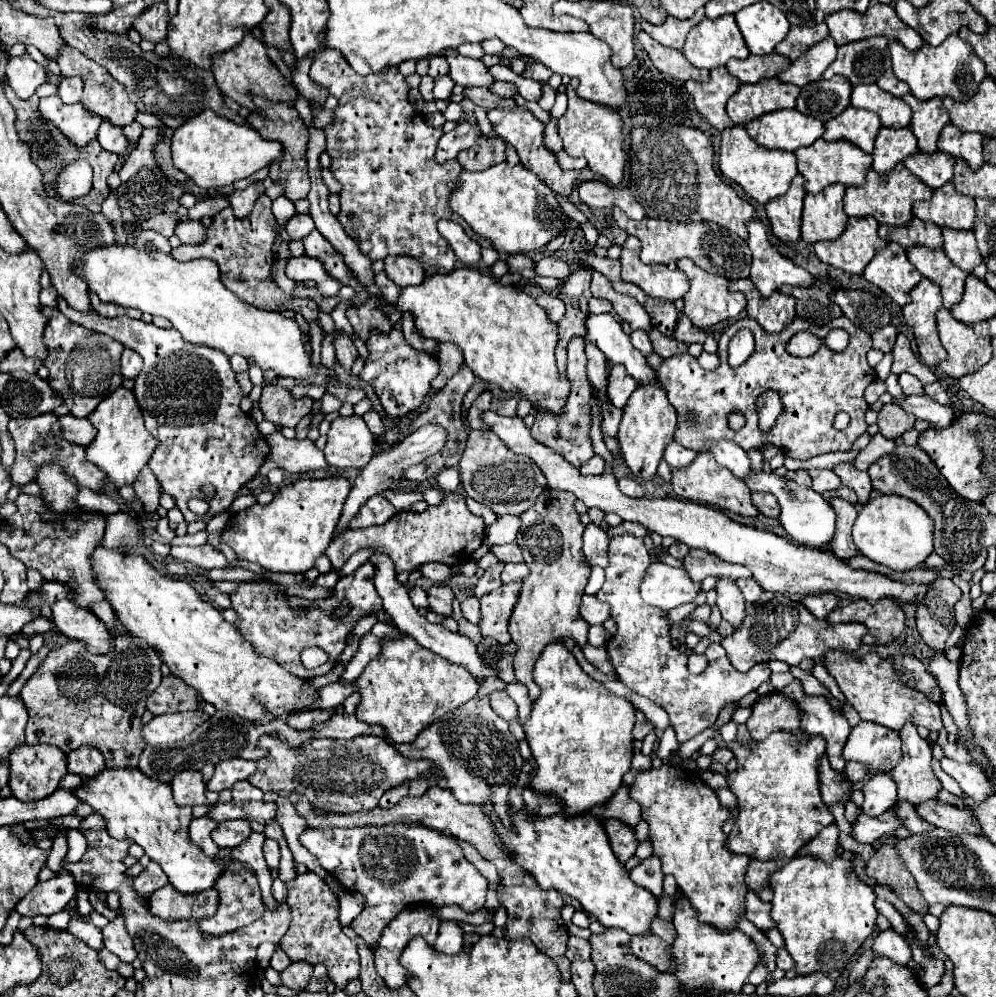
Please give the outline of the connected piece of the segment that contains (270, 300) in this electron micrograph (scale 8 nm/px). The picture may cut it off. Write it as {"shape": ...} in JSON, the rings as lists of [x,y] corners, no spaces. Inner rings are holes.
{"shape":[[[262,194],[252,212],[246,218],[236,218],[232,208],[224,208],[214,216],[212,226],[206,232],[206,240],[202,244],[182,244],[178,248],[172,248],[172,256],[180,262],[190,262],[190,260],[198,260],[198,258],[210,258],[216,260],[218,268],[220,268],[220,276],[222,276],[222,284],[234,292],[236,296],[240,296],[242,300],[264,308],[264,310],[282,310],[282,308],[292,308],[292,310],[300,310],[306,318],[316,320],[318,316],[318,306],[312,300],[296,300],[290,296],[280,294],[278,286],[274,284],[274,280],[270,278],[270,262],[274,262],[274,258],[270,260],[264,254],[252,254],[252,252],[272,252],[274,246],[274,216],[270,212],[270,204],[272,198],[268,194]]]}

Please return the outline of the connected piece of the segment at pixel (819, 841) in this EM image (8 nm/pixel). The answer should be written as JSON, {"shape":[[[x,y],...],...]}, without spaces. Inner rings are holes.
{"shape":[[[832,824],[830,828],[824,828],[814,840],[810,840],[798,856],[812,856],[822,862],[832,862],[836,858],[836,844],[838,844],[838,828]]]}

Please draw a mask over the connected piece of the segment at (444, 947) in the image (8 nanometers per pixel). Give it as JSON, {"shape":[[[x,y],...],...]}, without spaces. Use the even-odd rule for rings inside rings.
{"shape":[[[442,922],[434,948],[444,954],[456,954],[462,950],[462,946],[464,946],[464,930],[458,926],[458,922]]]}

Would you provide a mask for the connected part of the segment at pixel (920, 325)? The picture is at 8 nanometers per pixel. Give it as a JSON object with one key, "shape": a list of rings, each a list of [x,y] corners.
{"shape":[[[922,278],[910,292],[910,304],[902,306],[906,324],[912,328],[920,358],[928,366],[936,366],[946,358],[946,350],[938,338],[936,312],[942,306],[940,288],[928,278]]]}

